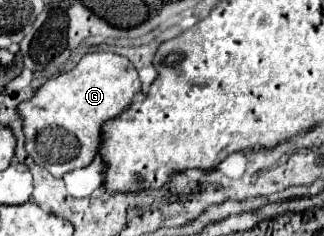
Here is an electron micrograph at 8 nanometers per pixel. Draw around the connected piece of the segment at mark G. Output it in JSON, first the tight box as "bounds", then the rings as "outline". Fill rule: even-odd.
{"bounds":[18,51,140,179],"outline":[[[106,51],[84,55],[74,69],[48,79],[32,99],[18,105],[24,119],[26,151],[56,179],[90,165],[102,145],[102,125],[126,111],[136,93],[140,93],[140,79],[130,59]]]}

